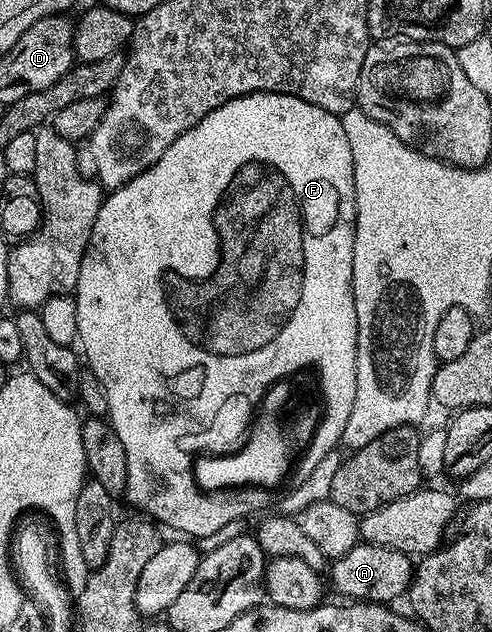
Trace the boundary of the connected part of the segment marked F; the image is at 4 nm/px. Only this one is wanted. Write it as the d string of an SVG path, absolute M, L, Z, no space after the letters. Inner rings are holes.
M244 94L232 98L227 104L215 108L215 112L207 112L199 124L187 128L187 132L183 132L183 136L179 136L179 140L175 140L175 144L171 144L171 148L167 148L167 152L163 152L151 168L104 195L99 216L95 216L95 228L91 228L89 250L79 268L75 291L79 308L77 336L88 369L97 377L99 384L103 384L103 392L107 392L107 421L113 425L115 432L119 432L123 452L127 452L127 484L123 498L137 509L134 511L193 540L206 538L211 536L211 532L219 532L219 528L227 528L227 524L249 520L252 514L265 512L260 510L272 504L272 489L238 486L237 489L221 491L201 490L193 478L193 457L202 452L220 451L221 442L240 443L250 429L253 409L258 409L269 387L274 382L288 379L291 376L288 374L304 366L317 369L321 394L325 397L325 415L320 415L311 435L310 446L306 448L305 459L301 462L300 477L311 476L315 464L341 446L343 428L347 428L351 408L355 408L357 317L353 299L353 227L356 224L351 144L347 144L340 117L290 94Z

